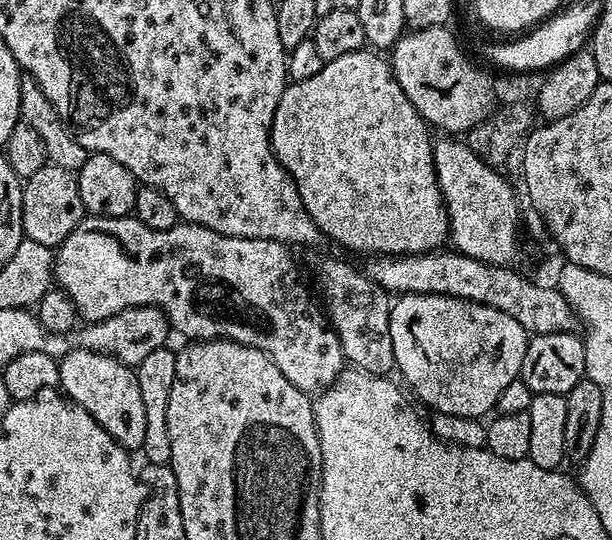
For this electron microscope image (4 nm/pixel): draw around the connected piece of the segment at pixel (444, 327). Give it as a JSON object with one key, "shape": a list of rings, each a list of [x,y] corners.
{"shape":[[[404,295],[393,300],[390,321],[397,374],[406,378],[405,386],[410,386],[418,394],[420,402],[434,407],[437,413],[469,419],[489,416],[497,408],[500,393],[504,393],[504,389],[522,374],[528,333],[520,321],[512,321],[512,317],[500,313],[500,309],[451,295]]]}

